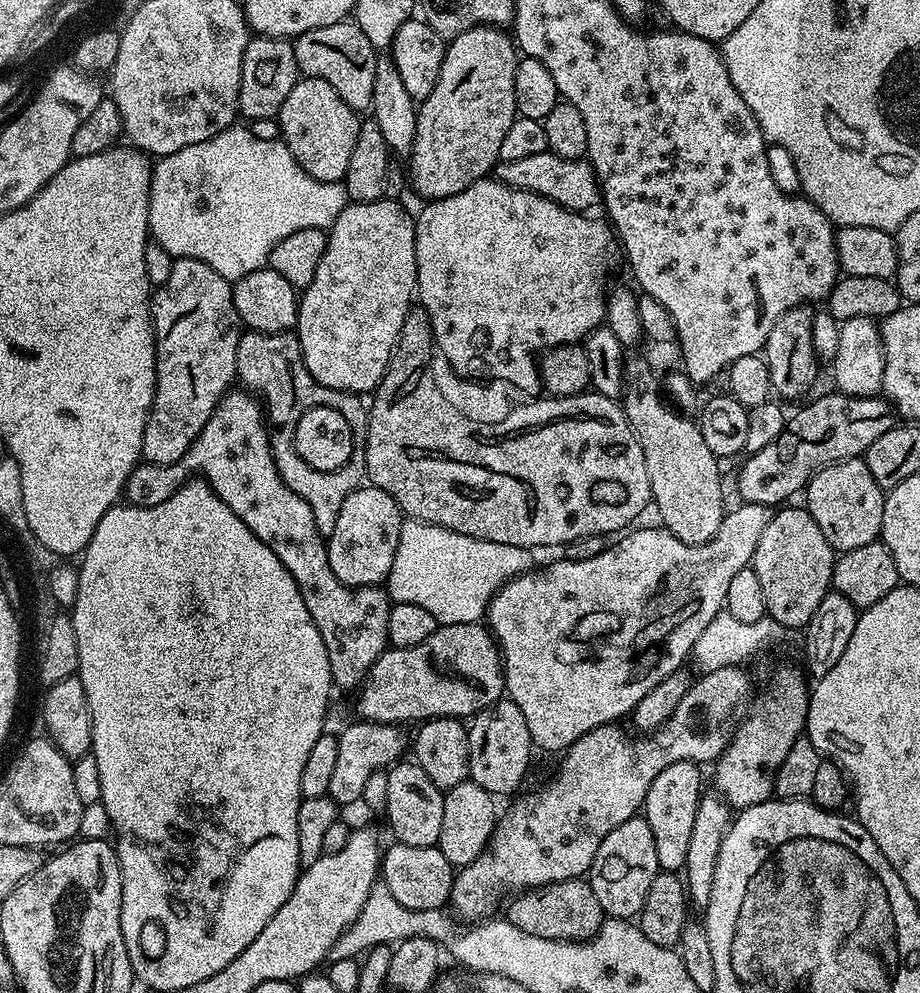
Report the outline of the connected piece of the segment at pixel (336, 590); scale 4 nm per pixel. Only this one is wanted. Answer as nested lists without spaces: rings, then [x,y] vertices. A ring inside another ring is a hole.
[[[247,390],[229,391],[216,403],[214,414],[210,414],[210,422],[202,426],[202,434],[190,446],[190,450],[178,462],[173,464],[150,464],[141,462],[130,474],[126,485],[126,496],[138,508],[158,506],[158,502],[166,502],[170,494],[174,494],[188,480],[199,474],[207,480],[209,486],[216,491],[218,498],[246,522],[246,526],[274,554],[278,554],[278,562],[290,570],[294,582],[298,582],[298,590],[302,594],[302,602],[306,602],[306,610],[310,610],[310,618],[314,618],[314,626],[318,626],[318,634],[322,634],[322,642],[326,642],[326,654],[330,658],[330,674],[332,683],[337,689],[359,689],[365,676],[374,666],[375,660],[389,647],[388,642],[388,609],[390,597],[383,587],[351,588],[338,578],[334,578],[334,570],[330,570],[328,546],[325,537],[320,535],[314,522],[314,514],[310,514],[310,506],[282,482],[276,469],[276,457],[272,455],[270,428],[262,411],[262,404],[253,393]]]

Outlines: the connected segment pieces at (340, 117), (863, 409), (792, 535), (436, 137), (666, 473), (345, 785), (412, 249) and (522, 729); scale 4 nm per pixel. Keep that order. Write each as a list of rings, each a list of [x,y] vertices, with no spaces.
[[[304,76],[297,79],[294,90],[290,90],[286,102],[282,102],[278,117],[279,135],[306,174],[322,182],[343,181],[362,123],[361,117],[356,116],[359,116],[357,109],[342,102],[338,90],[334,90],[330,82]]]
[[[829,391],[829,396],[820,396],[805,408],[787,417],[782,434],[770,442],[770,446],[751,453],[748,461],[736,476],[739,499],[745,504],[780,506],[795,492],[803,493],[812,475],[827,464],[839,460],[855,460],[863,457],[864,451],[886,430],[894,427],[894,409],[887,399],[874,396],[843,396],[841,392]]]
[[[784,506],[773,515],[772,520],[766,526],[766,530],[762,530],[762,538],[758,538],[758,550],[752,556],[751,567],[758,574],[758,583],[762,585],[762,594],[766,598],[766,606],[768,607],[767,615],[783,626],[786,630],[803,629],[805,624],[810,622],[810,618],[814,614],[814,610],[818,610],[818,602],[822,602],[822,598],[832,588],[832,565],[834,563],[834,549],[830,546],[830,542],[826,542],[826,538],[822,538],[822,530],[818,530],[818,522],[814,522],[814,518],[808,513],[807,507],[788,508],[792,506]]]
[[[491,26],[471,28],[447,41],[438,82],[428,97],[419,101],[416,114],[417,128],[410,153],[410,188],[421,196],[421,201],[450,198],[450,194],[466,190],[466,186],[485,179],[495,169],[500,160],[502,138],[518,115],[514,102],[517,59],[518,49],[513,37],[507,31]]]
[[[629,355],[625,359],[622,407],[638,446],[642,446],[654,508],[656,504],[656,512],[660,515],[659,523],[687,544],[705,544],[712,540],[714,534],[718,534],[718,526],[722,526],[726,505],[724,488],[720,485],[721,461],[710,454],[699,423],[673,411],[662,395],[658,376],[656,380],[651,366],[640,356]]]
[[[365,719],[357,723],[350,725],[344,733],[336,736],[338,758],[334,765],[334,774],[330,777],[328,795],[335,804],[341,806],[357,803],[361,799],[363,787],[369,781],[370,774],[397,763],[404,752],[404,736],[395,723],[379,724]]]
[[[381,198],[374,202],[357,204],[349,202],[346,207],[338,214],[338,218],[332,227],[327,229],[326,250],[322,254],[322,262],[318,262],[318,270],[314,270],[314,278],[308,288],[303,289],[302,295],[298,300],[296,310],[296,336],[300,339],[300,349],[306,370],[322,386],[333,388],[339,392],[354,392],[357,394],[375,393],[380,379],[388,371],[388,361],[392,359],[392,354],[396,350],[396,343],[402,330],[402,322],[406,322],[408,309],[413,307],[414,293],[416,292],[416,222],[413,213],[408,213],[403,208],[400,200],[390,200]]]
[[[501,698],[472,716],[467,729],[469,777],[493,798],[510,795],[523,782],[524,775],[528,772],[528,763],[532,760],[532,752],[534,753],[530,726],[526,726],[522,710],[518,710],[514,701]]]

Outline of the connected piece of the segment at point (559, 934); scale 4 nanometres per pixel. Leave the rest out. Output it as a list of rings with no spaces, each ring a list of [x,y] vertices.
[[[587,879],[563,880],[553,884],[543,884],[540,888],[529,888],[511,897],[506,912],[507,920],[518,930],[534,934],[534,938],[551,940],[589,940],[605,922],[598,897],[588,885]]]

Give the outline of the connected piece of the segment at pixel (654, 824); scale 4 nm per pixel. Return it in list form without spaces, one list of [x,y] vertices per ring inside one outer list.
[[[693,760],[674,762],[650,782],[650,790],[644,799],[642,815],[654,834],[654,850],[658,850],[658,862],[665,872],[679,873],[686,862],[686,850],[690,846],[690,834],[694,831],[694,814],[698,814],[701,765]]]

